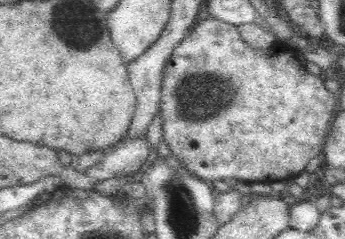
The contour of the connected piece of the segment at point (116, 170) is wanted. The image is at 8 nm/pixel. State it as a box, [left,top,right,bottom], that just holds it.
[84,133,149,182]

